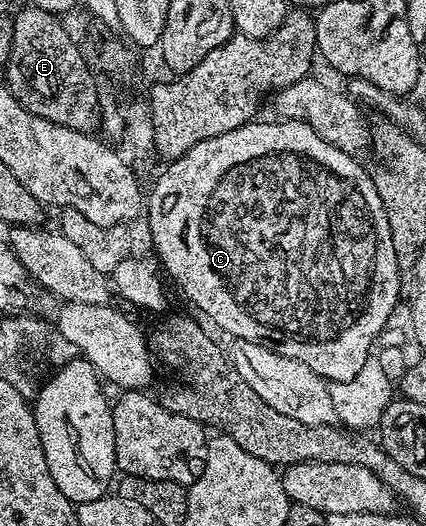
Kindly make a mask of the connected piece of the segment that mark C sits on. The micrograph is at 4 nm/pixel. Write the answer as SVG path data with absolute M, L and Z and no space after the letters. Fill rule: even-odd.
M254 120L245 123L245 125L235 128L231 132L223 132L223 136L215 136L211 140L203 140L199 144L195 144L195 148L188 150L182 158L172 159L168 163L169 166L157 178L157 183L153 186L153 191L147 194L147 214L149 210L149 238L153 241L153 246L157 249L157 258L165 265L167 273L173 277L173 282L218 326L221 330L226 330L230 334L230 339L241 339L243 341L253 341L257 345L268 346L276 353L283 356L293 357L295 360L302 361L303 364L310 366L311 371L315 372L321 378L330 382L346 382L351 380L351 376L359 373L359 368L363 368L363 364L371 356L369 350L373 346L373 341L380 336L385 330L385 325L389 322L389 317L393 314L393 309L397 306L397 297L403 291L403 285L400 280L399 264L396 263L395 249L392 243L391 230L388 228L387 213L384 212L384 206L380 202L379 193L376 192L375 184L369 178L369 171L364 165L357 163L358 159L354 155L343 152L339 148L335 148L331 144L327 144L327 140L323 140L323 136L312 133L307 124L302 122L294 122L292 120L276 120L277 122L260 122Z

